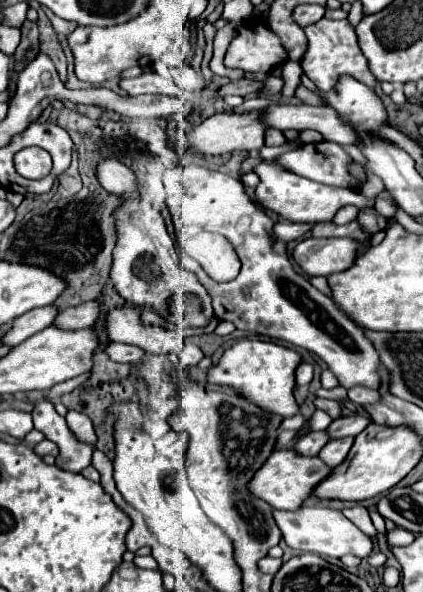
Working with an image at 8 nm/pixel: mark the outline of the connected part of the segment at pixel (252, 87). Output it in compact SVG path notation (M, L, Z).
M242 78L242 80L238 80L238 82L230 82L230 84L220 86L220 88L216 90L216 94L218 94L220 98L224 98L224 96L228 96L228 94L246 96L246 94L250 94L250 92L260 92L260 88L262 88L262 82L250 80L250 78Z

